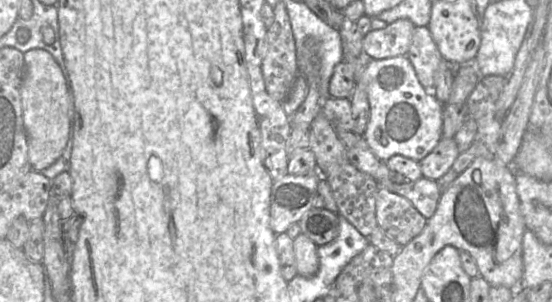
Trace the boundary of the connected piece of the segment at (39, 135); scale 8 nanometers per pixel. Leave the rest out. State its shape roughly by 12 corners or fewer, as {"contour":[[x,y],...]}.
{"contour":[[44,49],[24,53],[28,159],[51,166],[72,141],[67,74]]}

